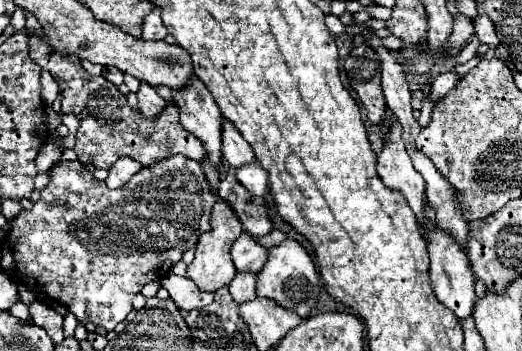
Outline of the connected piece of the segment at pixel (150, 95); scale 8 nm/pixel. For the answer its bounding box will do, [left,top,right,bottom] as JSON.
[136,82,166,120]

